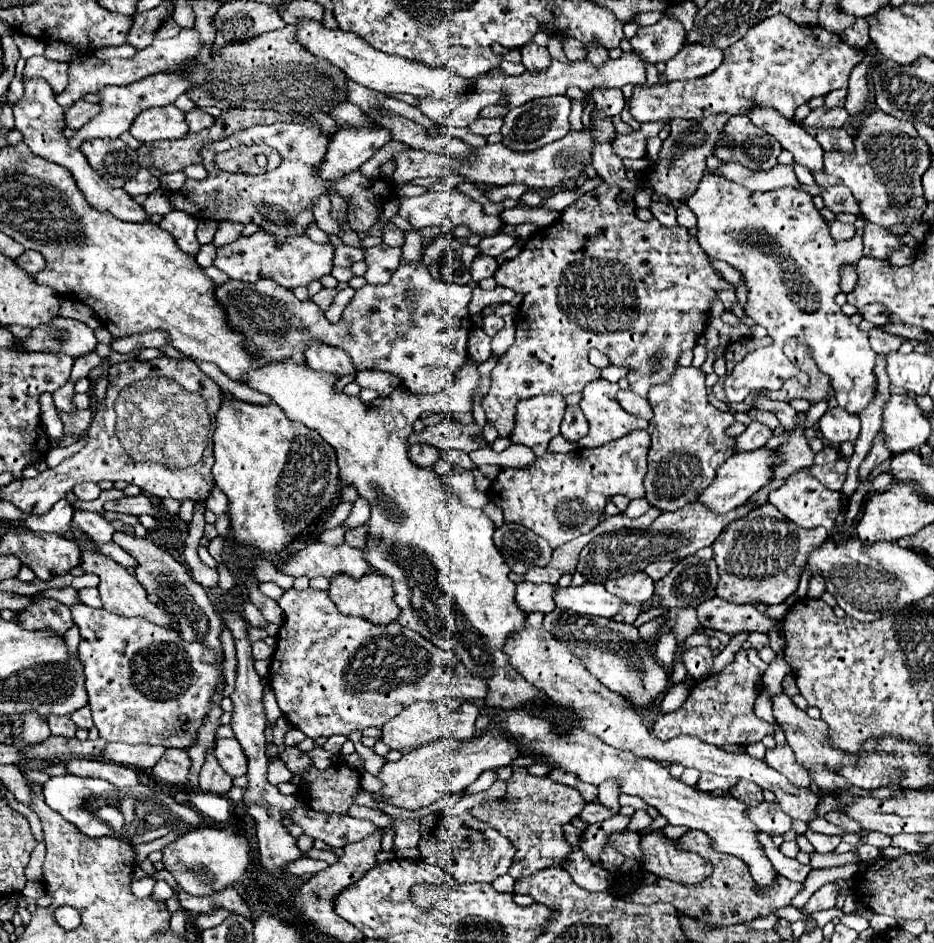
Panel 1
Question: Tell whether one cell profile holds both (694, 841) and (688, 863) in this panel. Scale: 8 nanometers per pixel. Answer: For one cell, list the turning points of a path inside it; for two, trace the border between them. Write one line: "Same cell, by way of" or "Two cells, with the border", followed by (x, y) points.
Two cells, with the border (709, 861), (705, 858), (702, 858), (702, 856), (700, 856), (699, 854), (690, 852), (688, 849), (680, 850), (678, 846), (679, 839)

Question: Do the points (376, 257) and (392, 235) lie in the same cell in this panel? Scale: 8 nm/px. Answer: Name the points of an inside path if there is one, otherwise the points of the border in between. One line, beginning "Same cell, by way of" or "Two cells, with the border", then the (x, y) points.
Two cells, with the border (383, 243), (386, 244), (386, 246), (392, 248), (396, 247), (402, 249)

